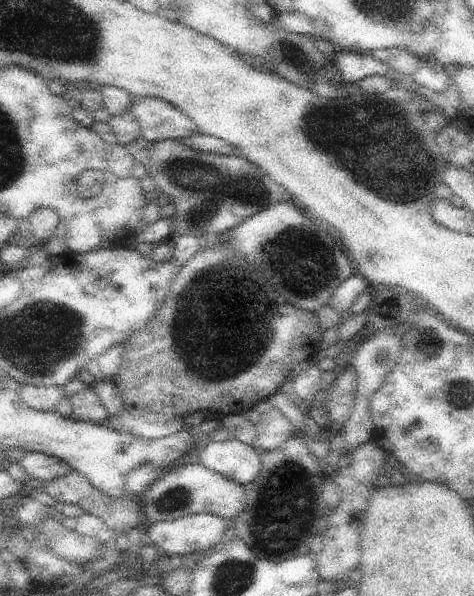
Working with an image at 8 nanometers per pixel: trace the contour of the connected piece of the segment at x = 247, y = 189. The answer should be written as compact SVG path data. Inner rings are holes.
M140 136L127 148L136 163L144 165L145 176L156 182L157 193L164 191L172 201L176 213L172 217L172 233L192 231L192 221L200 231L194 235L216 233L222 236L237 228L245 219L264 211L272 204L292 200L292 192L276 183L263 169L250 163L244 156L220 155L197 150L184 140L168 138L161 142L148 141Z

